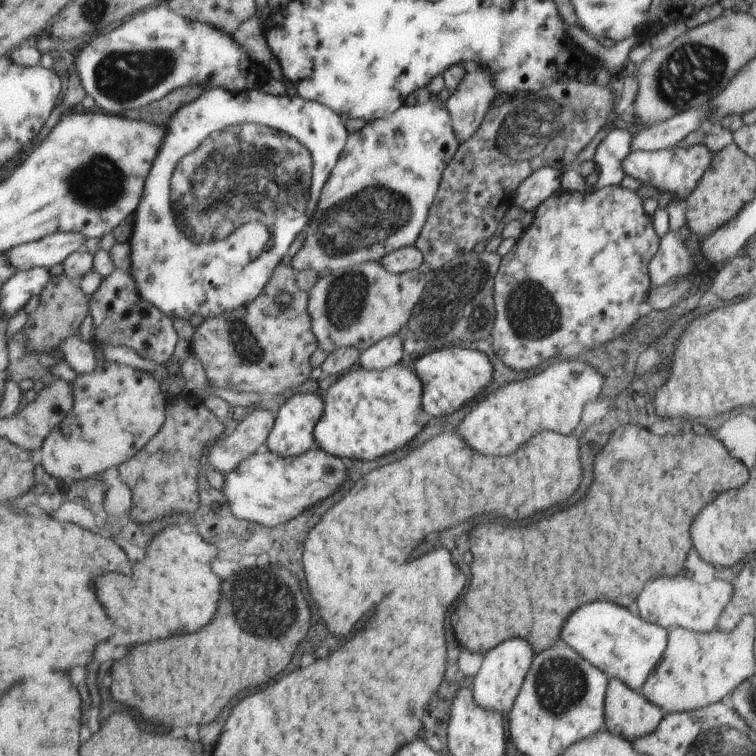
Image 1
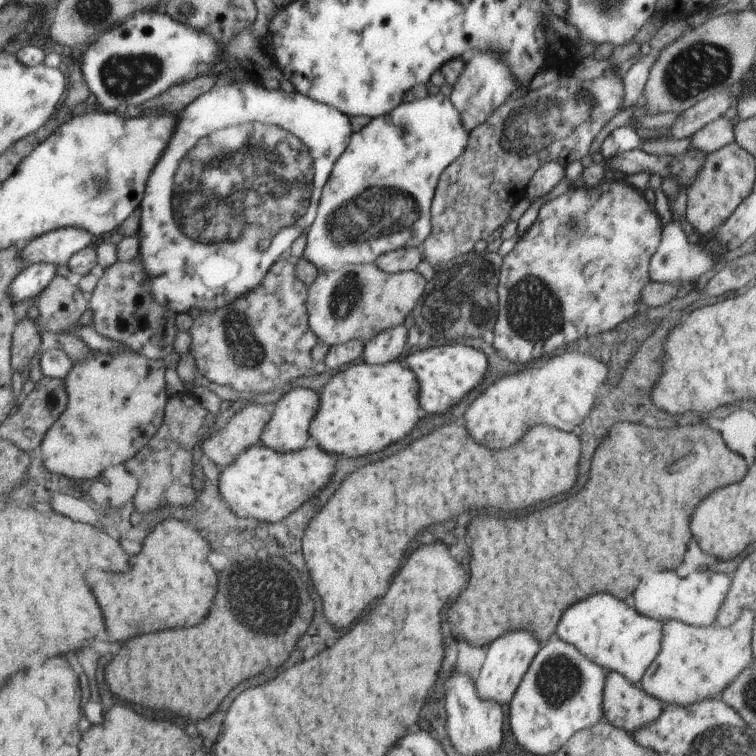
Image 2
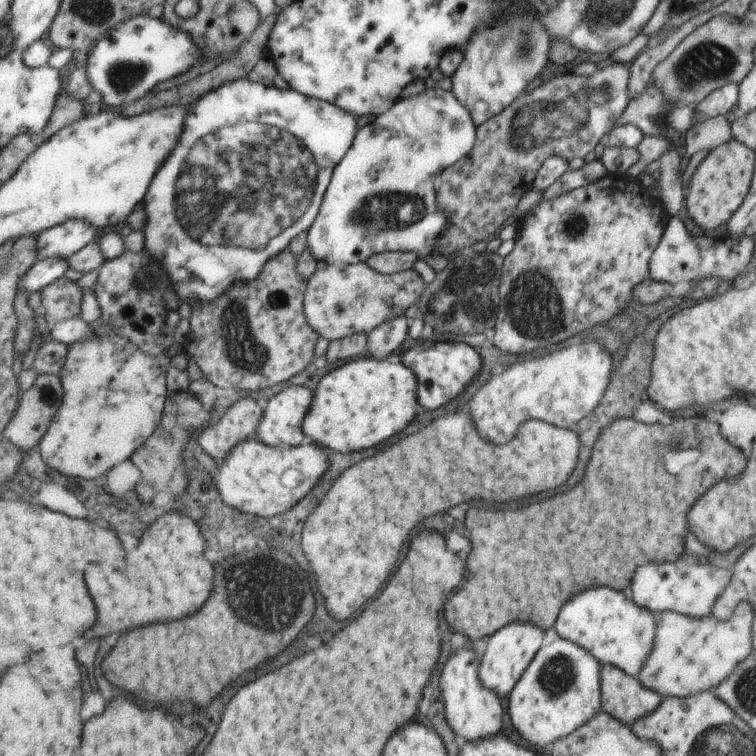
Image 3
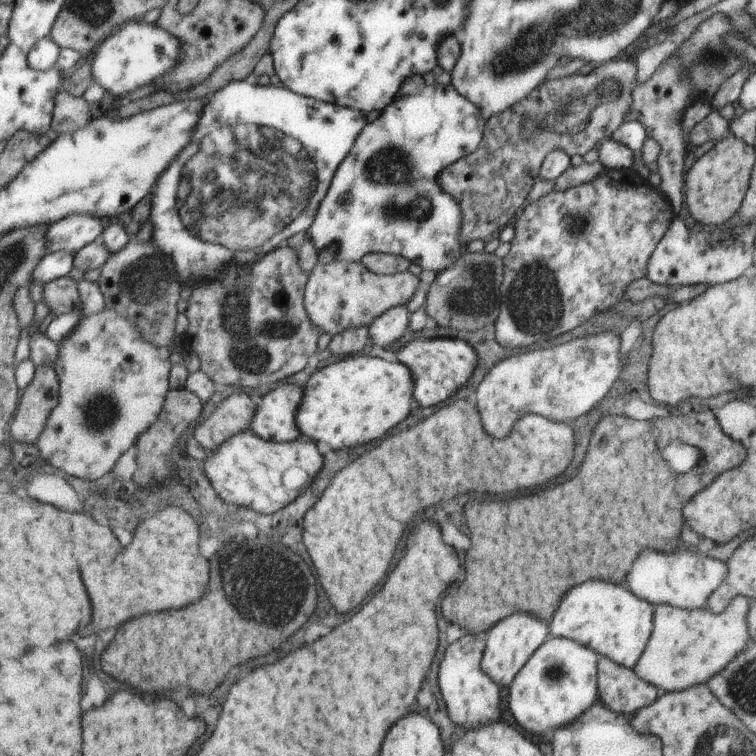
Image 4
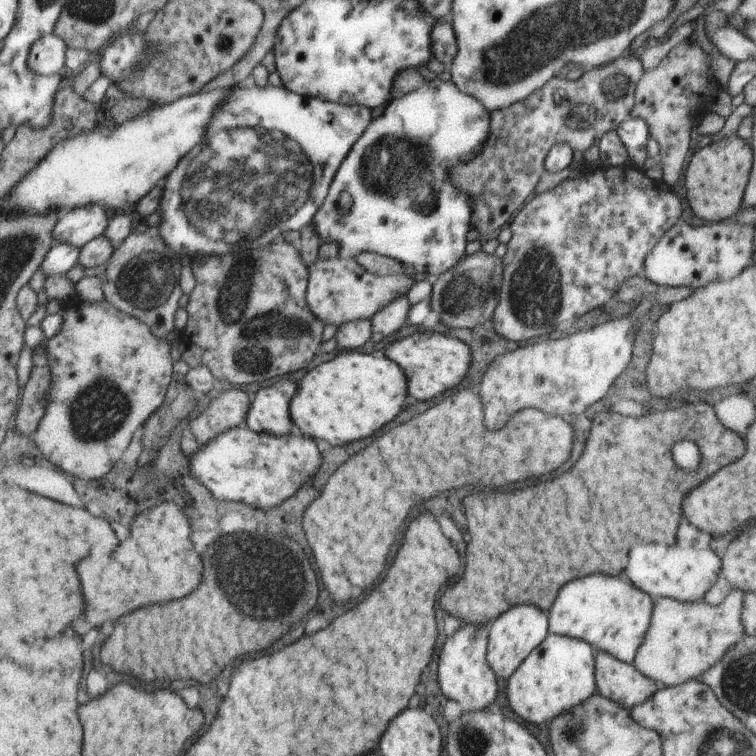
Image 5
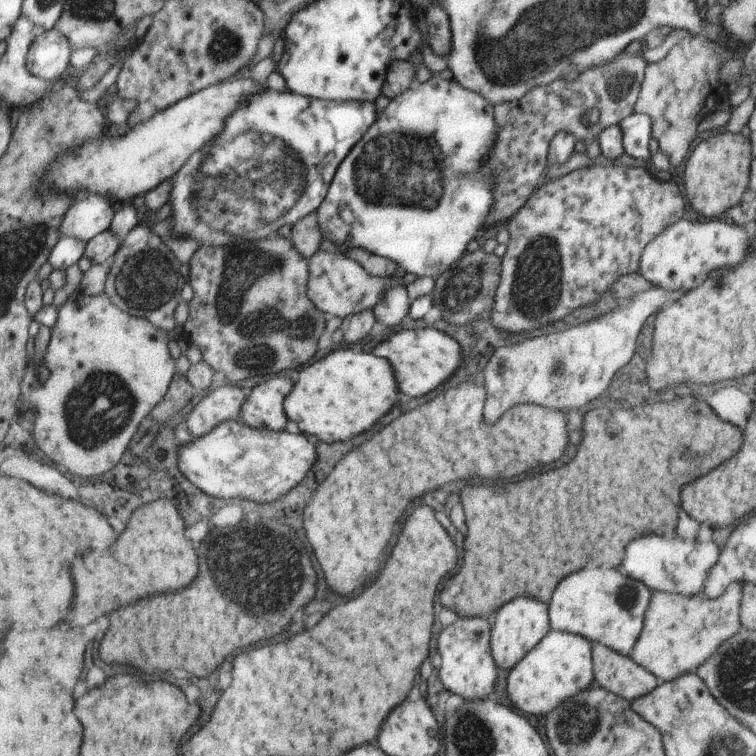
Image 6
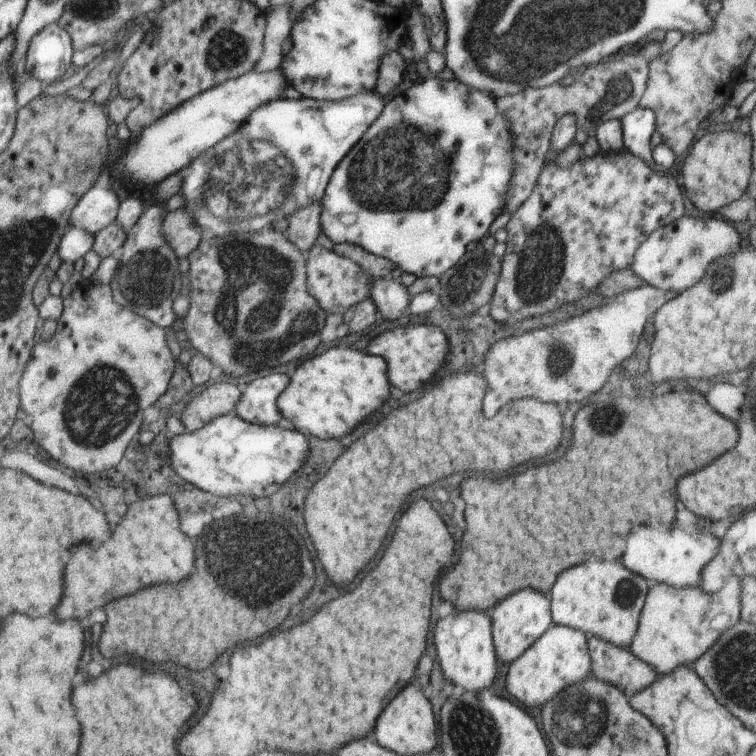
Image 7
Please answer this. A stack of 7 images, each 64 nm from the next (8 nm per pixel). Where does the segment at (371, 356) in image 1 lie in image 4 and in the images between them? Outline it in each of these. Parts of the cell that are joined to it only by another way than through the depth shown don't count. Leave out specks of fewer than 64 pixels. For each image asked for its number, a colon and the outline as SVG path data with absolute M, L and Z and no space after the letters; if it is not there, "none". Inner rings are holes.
2: M403 324L385 330L363 346L361 362L371 366L385 366L389 362L395 362L403 354L405 342L407 342L407 330L403 328Z
3: M401 316L397 320L389 320L389 322L377 326L375 330L371 330L367 336L369 358L383 362L383 358L387 354L393 354L395 350L399 350L407 332L409 332L409 328L405 324L405 316Z
4: M399 306L385 312L369 326L369 338L375 346L389 348L407 332L407 328L409 328L409 314L405 306Z

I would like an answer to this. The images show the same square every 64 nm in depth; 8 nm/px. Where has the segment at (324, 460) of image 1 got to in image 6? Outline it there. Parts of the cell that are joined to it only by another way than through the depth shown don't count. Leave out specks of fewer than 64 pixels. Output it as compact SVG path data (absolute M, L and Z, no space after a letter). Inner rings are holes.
M239 420L223 422L207 436L179 446L177 456L179 472L201 492L219 500L239 498L255 504L275 504L291 494L305 480L307 472L311 472L313 462L317 462L317 446L305 434L255 430Z

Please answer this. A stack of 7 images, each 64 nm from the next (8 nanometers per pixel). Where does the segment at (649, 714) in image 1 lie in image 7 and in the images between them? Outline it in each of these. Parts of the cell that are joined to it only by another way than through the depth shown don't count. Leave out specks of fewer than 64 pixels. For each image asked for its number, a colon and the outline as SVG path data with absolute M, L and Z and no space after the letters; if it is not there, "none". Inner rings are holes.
2: M617 672L607 674L603 692L603 722L625 734L633 734L653 724L661 712L663 704L657 698L649 696L639 686L633 686Z
3: M615 666L601 668L601 710L621 724L633 724L661 706L663 698Z
4: M599 656L597 672L599 702L615 714L633 716L659 698L659 690L655 686L639 678L633 670L627 670L609 658Z
5: M595 652L597 694L611 700L619 708L635 708L645 704L657 690L657 682L643 676L633 664L625 664L607 652Z
6: M591 644L593 658L593 682L601 690L617 694L619 698L633 702L651 694L659 680L645 668L635 664L629 656L621 656L607 646Z
7: M587 638L591 654L591 678L603 680L621 692L639 694L657 682L655 670L629 650L617 648L601 638Z

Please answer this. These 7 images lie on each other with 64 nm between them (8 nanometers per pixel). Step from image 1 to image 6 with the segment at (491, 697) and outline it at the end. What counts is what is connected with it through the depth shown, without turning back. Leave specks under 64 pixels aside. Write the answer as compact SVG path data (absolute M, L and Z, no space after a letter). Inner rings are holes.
M515 598L513 602L501 606L499 612L491 616L491 620L495 624L491 632L491 658L495 660L495 666L501 670L515 668L515 664L527 652L531 652L543 640L543 636L547 636L547 632L551 630L549 604L541 604L531 598Z

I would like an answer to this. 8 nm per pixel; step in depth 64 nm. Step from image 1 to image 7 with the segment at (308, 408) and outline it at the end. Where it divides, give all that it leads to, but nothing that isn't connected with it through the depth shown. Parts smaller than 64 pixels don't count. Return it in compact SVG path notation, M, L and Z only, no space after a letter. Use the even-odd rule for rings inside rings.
M267 374L263 378L255 378L247 384L233 414L255 426L277 426L279 418L283 418L277 400L289 384L291 382L285 374Z

